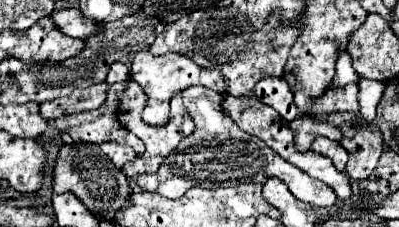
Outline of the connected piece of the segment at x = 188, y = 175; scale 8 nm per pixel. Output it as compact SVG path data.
M191 86L181 92L185 108L189 110L195 130L191 136L183 138L179 146L163 160L161 168L155 174L139 174L135 176L135 184L141 190L161 194L165 198L179 198L183 196L189 188L203 186L203 188L217 188L217 186L227 186L227 184L239 184L239 182L255 182L255 184L265 184L267 178L277 176L281 178L291 194L311 206L323 206L329 208L335 204L337 196L327 184L321 184L319 180L313 180L305 172L299 172L293 164L283 160L277 152L267 148L259 138L243 132L237 128L237 124L221 110L221 94L203 88L203 86Z

